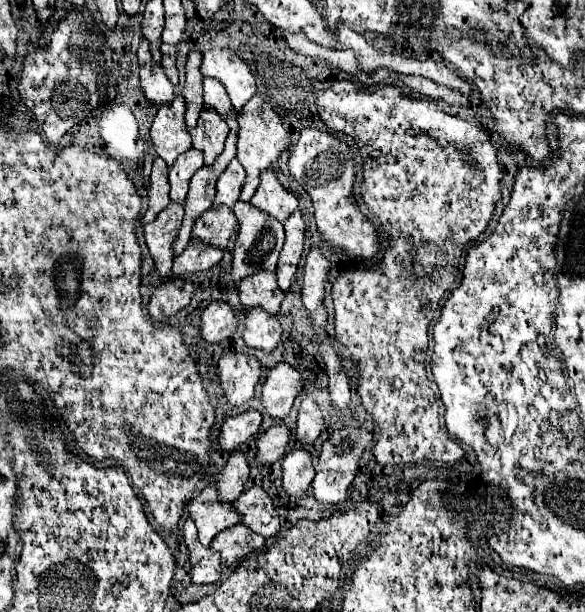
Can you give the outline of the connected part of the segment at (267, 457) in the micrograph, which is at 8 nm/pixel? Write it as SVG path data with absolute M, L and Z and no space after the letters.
M273 424L265 430L265 434L257 442L257 460L261 464L273 464L277 462L289 444L291 430L285 424Z

